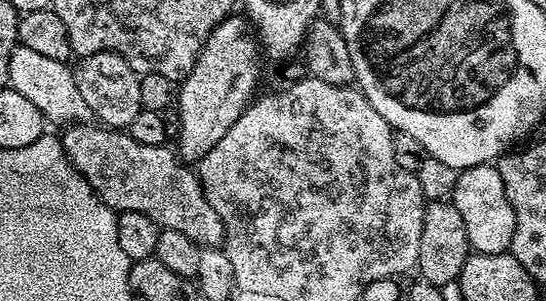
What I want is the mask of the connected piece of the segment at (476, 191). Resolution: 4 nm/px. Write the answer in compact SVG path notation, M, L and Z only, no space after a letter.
M481 163L458 171L458 180L452 196L454 207L464 221L471 248L479 255L495 255L501 251L510 251L510 242L516 229L516 217L504 193L504 181L500 181L497 166Z

